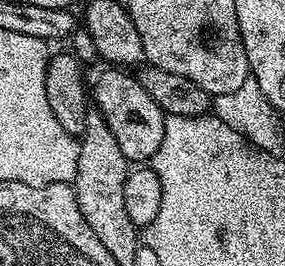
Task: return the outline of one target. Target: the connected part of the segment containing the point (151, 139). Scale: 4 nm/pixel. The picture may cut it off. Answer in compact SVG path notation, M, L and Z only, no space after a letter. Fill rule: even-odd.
M106 70L92 84L92 100L96 110L108 122L108 130L116 138L121 152L127 162L153 161L156 150L160 150L160 142L164 142L164 122L166 116L156 102L148 95L148 90L138 80L137 75L126 70Z

